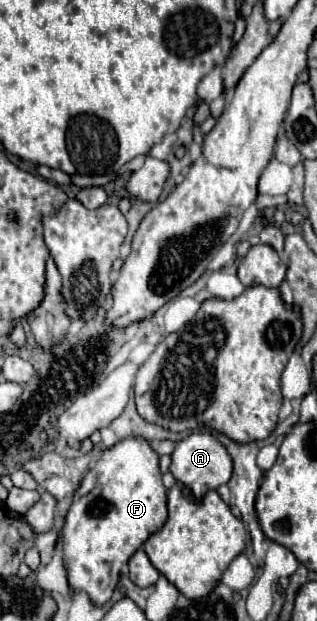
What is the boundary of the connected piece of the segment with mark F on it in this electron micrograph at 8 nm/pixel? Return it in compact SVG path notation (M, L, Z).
M132 437L102 451L102 457L82 479L58 535L70 591L84 591L94 605L104 605L114 593L122 563L152 533L160 531L166 517L166 489L162 487L158 455L148 441Z

